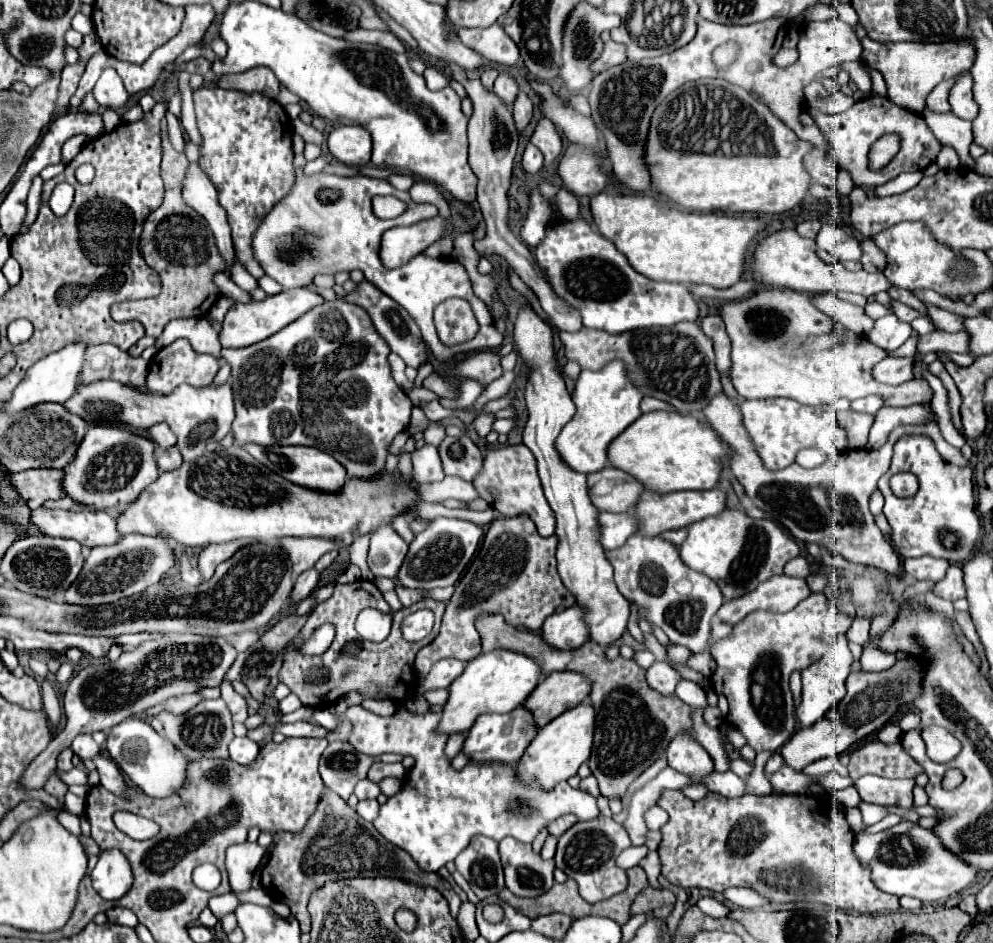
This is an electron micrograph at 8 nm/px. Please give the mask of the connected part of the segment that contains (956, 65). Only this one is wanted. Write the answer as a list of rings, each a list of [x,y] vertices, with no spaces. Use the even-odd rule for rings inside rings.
[[[967,34],[967,42],[945,42],[945,44],[923,44],[923,42],[875,42],[875,54],[865,56],[867,62],[873,58],[869,68],[879,70],[887,82],[887,96],[893,104],[907,108],[911,112],[923,112],[925,98],[929,92],[943,80],[957,76],[973,66],[975,48],[971,36]]]

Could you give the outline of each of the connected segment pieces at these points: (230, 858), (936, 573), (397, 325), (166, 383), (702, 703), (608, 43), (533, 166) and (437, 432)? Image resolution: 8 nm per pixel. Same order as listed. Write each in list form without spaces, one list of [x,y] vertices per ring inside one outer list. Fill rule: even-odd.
[[[243,842],[233,844],[225,852],[225,868],[229,874],[231,890],[243,892],[251,888],[251,876],[263,858],[265,848],[261,848],[257,842]]]
[[[923,556],[923,558],[907,558],[903,560],[903,568],[905,574],[913,580],[933,580],[939,582],[943,580],[949,562],[941,560],[941,558],[933,558],[933,556]]]
[[[363,280],[361,284],[357,284],[357,288],[351,294],[347,294],[345,298],[349,298],[351,302],[355,302],[355,304],[359,304],[359,306],[363,306],[367,310],[367,314],[371,316],[377,332],[385,338],[385,342],[389,344],[391,352],[399,354],[407,362],[407,366],[419,368],[423,362],[427,362],[427,348],[425,348],[423,338],[421,338],[419,326],[415,324],[415,320],[409,316],[407,310],[403,310],[399,304],[395,304],[395,300],[391,300],[387,294],[379,292],[367,280]]]
[[[179,338],[173,344],[165,346],[163,350],[159,350],[151,362],[149,362],[149,376],[147,376],[147,388],[149,392],[157,392],[157,394],[171,394],[179,384],[191,384],[195,388],[199,386],[207,386],[213,382],[215,374],[219,370],[219,360],[213,358],[211,354],[197,354],[189,340]]]
[[[682,679],[676,687],[676,695],[686,704],[706,709],[708,704],[705,692],[693,681]]]
[[[603,32],[603,52],[599,54],[599,60],[595,60],[595,64],[591,66],[591,70],[595,74],[599,74],[603,70],[609,70],[609,68],[625,62],[625,60],[627,60],[625,46],[613,42],[611,36],[609,36],[609,32]]]
[[[527,144],[525,152],[523,152],[523,168],[525,168],[525,172],[539,172],[541,166],[543,166],[543,154],[533,144]]]
[[[432,425],[428,427],[423,433],[425,443],[439,446],[446,436],[446,430],[439,425]]]

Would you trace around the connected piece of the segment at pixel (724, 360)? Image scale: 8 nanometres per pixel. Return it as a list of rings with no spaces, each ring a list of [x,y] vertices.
[[[709,314],[707,318],[703,318],[701,328],[703,328],[705,336],[709,336],[713,340],[713,344],[715,344],[719,374],[729,376],[729,370],[731,370],[731,358],[729,358],[731,342],[729,342],[729,336],[727,336],[727,332],[723,328],[723,318],[719,314]]]

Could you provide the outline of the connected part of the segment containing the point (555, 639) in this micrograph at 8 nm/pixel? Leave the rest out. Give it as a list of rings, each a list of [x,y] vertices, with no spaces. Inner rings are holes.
[[[571,606],[563,612],[551,614],[541,628],[543,640],[551,644],[551,648],[579,648],[589,640],[587,624],[583,622],[583,610],[579,606]]]

